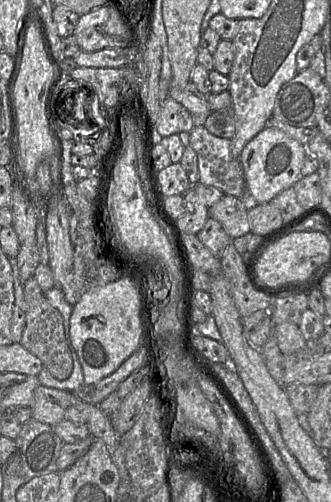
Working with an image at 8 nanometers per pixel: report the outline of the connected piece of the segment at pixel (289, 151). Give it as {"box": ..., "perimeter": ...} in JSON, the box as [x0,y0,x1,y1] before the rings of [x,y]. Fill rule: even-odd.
{"box":[239,126,307,203],"perimeter":[[[265,126],[243,148],[239,160],[244,171],[248,193],[254,203],[270,202],[280,192],[291,187],[301,178],[301,168],[306,155],[307,145],[287,136],[273,126]]]}

